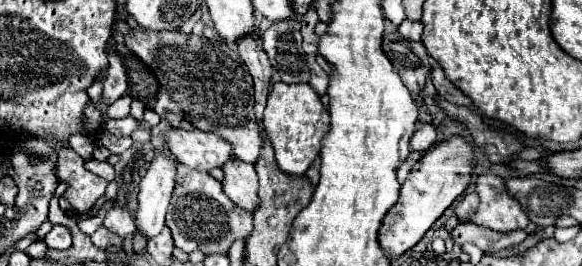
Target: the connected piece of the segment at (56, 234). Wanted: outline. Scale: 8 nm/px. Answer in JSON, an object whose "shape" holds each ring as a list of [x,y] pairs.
{"shape":[[[55,226],[43,240],[45,240],[47,248],[67,250],[71,246],[71,232],[65,226]]]}

